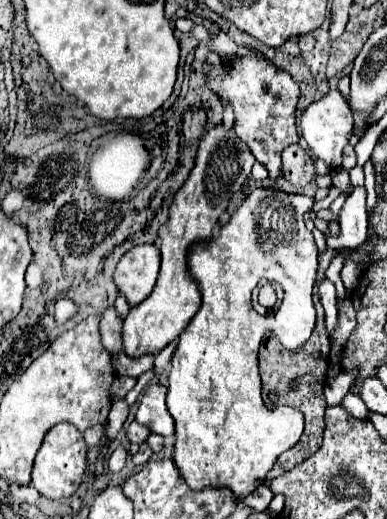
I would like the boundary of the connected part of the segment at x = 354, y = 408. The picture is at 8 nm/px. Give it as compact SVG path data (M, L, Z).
M347 394L345 400L343 400L343 408L355 416L355 418L361 418L361 420L369 420L369 410L365 406L365 402L359 398L359 396L353 396L353 394Z

